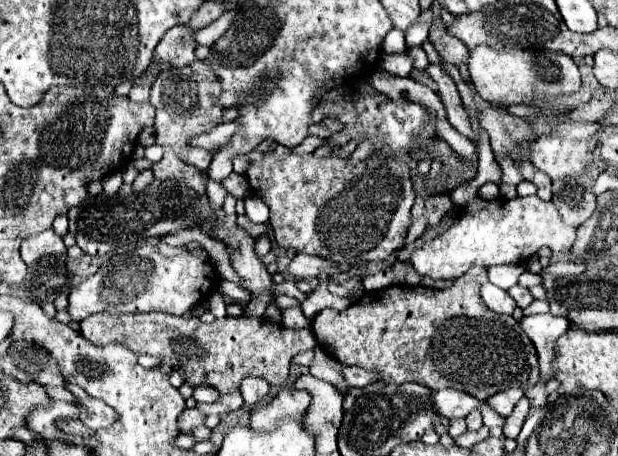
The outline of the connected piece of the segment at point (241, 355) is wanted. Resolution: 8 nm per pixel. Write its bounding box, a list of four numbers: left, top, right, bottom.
[80,313,316,395]

